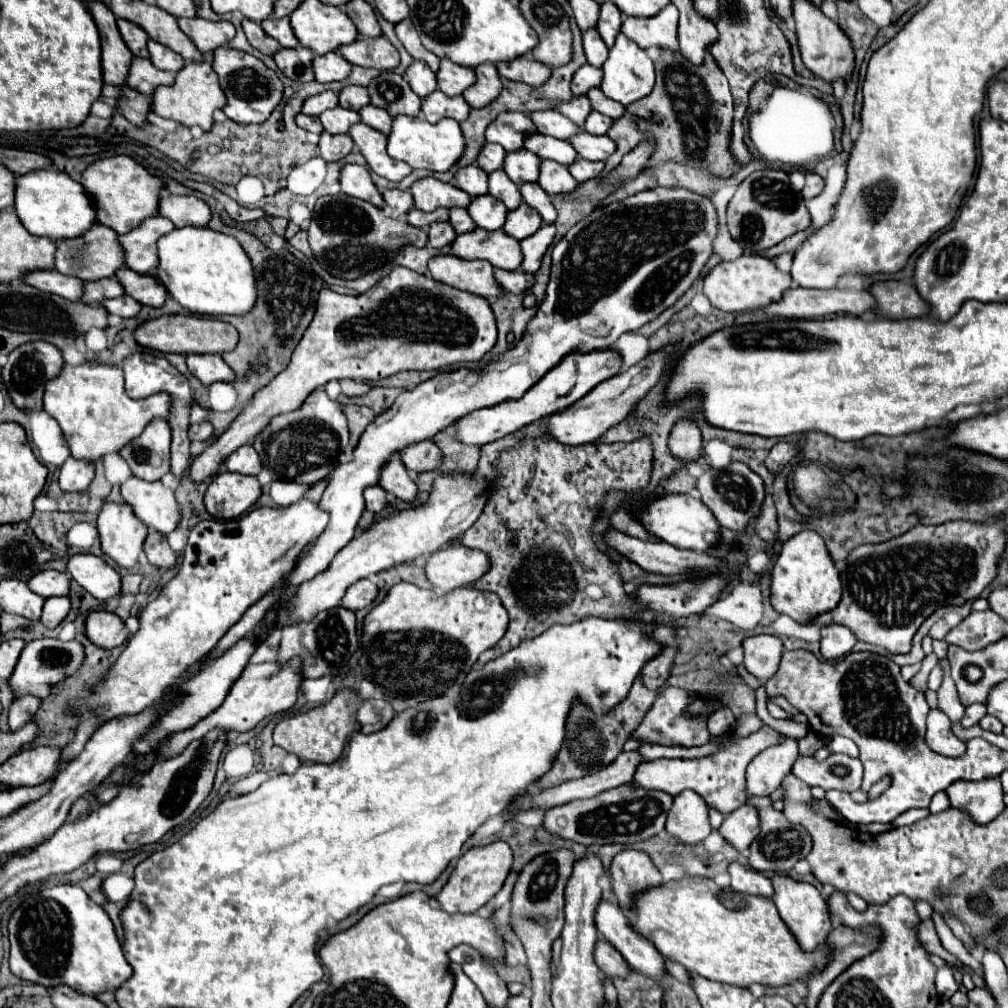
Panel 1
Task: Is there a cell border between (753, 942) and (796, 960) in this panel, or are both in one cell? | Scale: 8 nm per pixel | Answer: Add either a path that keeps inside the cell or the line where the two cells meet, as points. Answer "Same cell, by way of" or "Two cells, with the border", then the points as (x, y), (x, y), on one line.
Same cell, by way of (790, 963)

